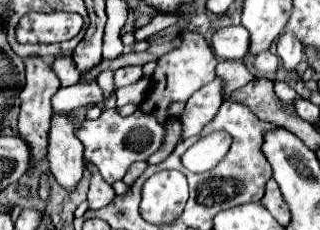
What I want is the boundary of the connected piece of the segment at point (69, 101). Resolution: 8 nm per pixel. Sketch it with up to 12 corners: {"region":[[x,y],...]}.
{"region":[[81,72],[75,86],[53,96],[55,114],[71,114],[81,106],[103,102],[96,82]]}

